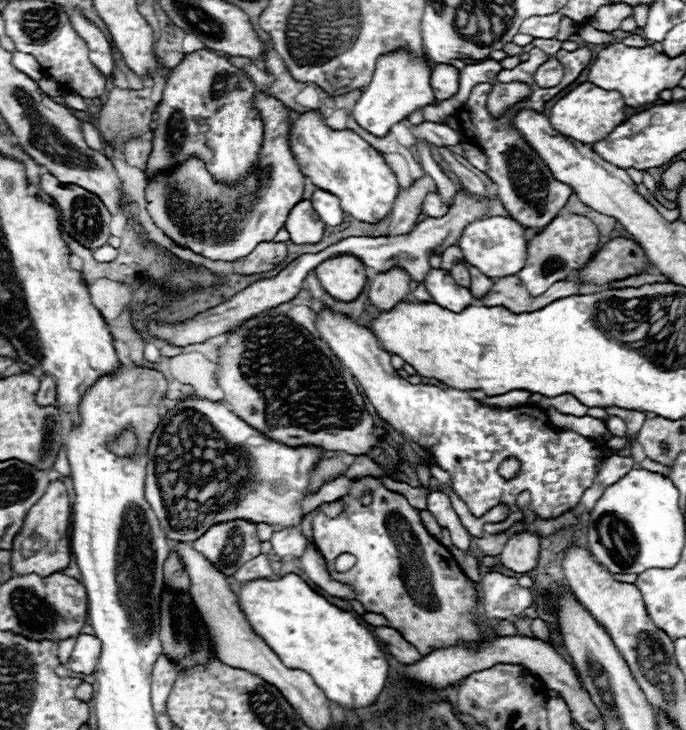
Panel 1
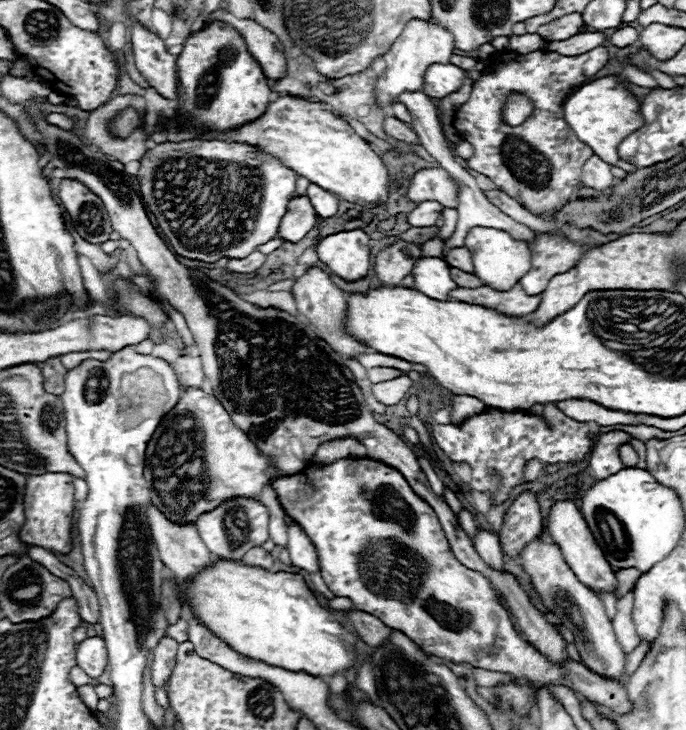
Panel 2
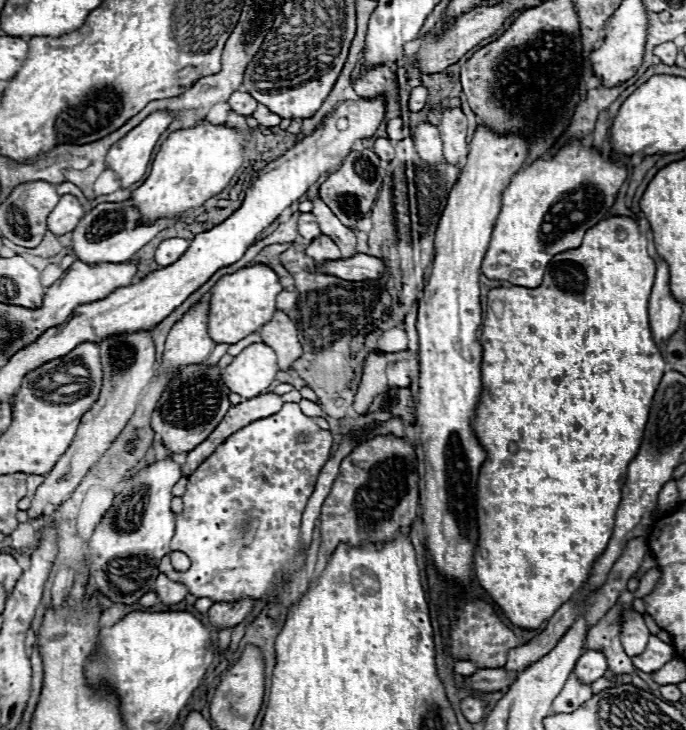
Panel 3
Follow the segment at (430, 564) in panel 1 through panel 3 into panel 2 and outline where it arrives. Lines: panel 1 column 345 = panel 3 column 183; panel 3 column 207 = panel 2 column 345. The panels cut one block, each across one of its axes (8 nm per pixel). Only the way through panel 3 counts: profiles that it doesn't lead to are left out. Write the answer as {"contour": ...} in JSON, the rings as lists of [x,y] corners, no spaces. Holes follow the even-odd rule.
{"contour":[[[342,458],[330,466],[316,470],[304,468],[294,476],[278,478],[274,482],[274,490],[286,514],[294,518],[294,522],[298,522],[314,542],[326,586],[336,596],[350,598],[362,612],[372,612],[372,616],[380,616],[380,620],[390,628],[404,632],[424,654],[446,658],[456,664],[466,662],[474,668],[492,672],[508,672],[516,678],[524,676],[526,680],[542,686],[566,684],[574,692],[588,696],[588,700],[608,706],[620,714],[632,708],[626,698],[626,686],[600,678],[576,660],[568,660],[564,666],[552,664],[544,654],[532,648],[518,630],[514,630],[514,624],[506,608],[498,602],[490,580],[456,560],[434,510],[414,494],[398,470],[372,458]],[[360,488],[366,488],[366,494],[360,494]]]}

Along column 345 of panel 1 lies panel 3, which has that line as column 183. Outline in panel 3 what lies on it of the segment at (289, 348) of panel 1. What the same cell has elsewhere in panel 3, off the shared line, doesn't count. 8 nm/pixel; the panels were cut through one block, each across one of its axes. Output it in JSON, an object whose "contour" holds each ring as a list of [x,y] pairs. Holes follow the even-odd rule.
{"contour":[[[208,362],[188,364],[186,368],[172,372],[172,380],[158,398],[150,416],[154,432],[160,434],[170,452],[190,452],[190,448],[196,448],[202,440],[206,440],[206,436],[210,436],[210,432],[218,426],[218,420],[222,420],[222,416],[230,410],[230,390],[222,384],[220,372],[222,370],[218,366],[208,366]]]}

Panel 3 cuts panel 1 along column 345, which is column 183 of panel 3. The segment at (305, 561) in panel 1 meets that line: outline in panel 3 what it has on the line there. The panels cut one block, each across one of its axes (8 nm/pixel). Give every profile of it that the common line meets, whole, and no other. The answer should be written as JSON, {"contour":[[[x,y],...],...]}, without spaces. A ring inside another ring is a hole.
{"contour":[[[160,574],[156,578],[156,594],[158,598],[164,602],[164,604],[178,604],[184,600],[184,596],[188,594],[188,588],[184,584],[178,584],[178,582],[172,582],[168,580],[164,574]]]}

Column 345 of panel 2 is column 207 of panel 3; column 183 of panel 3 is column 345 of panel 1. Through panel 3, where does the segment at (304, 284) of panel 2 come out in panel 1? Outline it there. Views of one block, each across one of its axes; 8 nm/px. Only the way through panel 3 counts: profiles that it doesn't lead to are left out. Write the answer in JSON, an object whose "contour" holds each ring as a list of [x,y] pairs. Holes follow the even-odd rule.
{"contour":[[[322,310],[316,320],[316,330],[324,338],[324,342],[332,348],[332,352],[340,358],[340,362],[352,372],[354,380],[362,386],[364,396],[374,406],[376,414],[382,420],[386,420],[386,424],[390,424],[394,430],[404,434],[408,440],[416,442],[420,448],[426,448],[430,452],[430,458],[436,462],[436,466],[450,474],[452,490],[468,506],[472,516],[480,518],[492,506],[496,506],[500,502],[504,502],[512,508],[512,514],[504,522],[484,524],[484,532],[488,532],[488,534],[508,530],[514,522],[522,520],[524,512],[522,512],[522,508],[518,508],[516,498],[520,492],[526,492],[526,490],[530,492],[530,498],[532,498],[530,510],[534,512],[534,516],[548,520],[548,518],[558,518],[560,514],[568,512],[570,508],[574,508],[578,504],[582,492],[592,486],[602,462],[606,460],[606,454],[604,454],[606,444],[604,442],[586,438],[574,430],[556,428],[548,420],[546,412],[542,408],[538,408],[536,404],[524,404],[524,406],[514,406],[514,408],[490,408],[490,406],[484,406],[482,402],[474,400],[472,396],[468,396],[468,390],[456,390],[450,386],[438,388],[438,386],[430,386],[430,384],[414,386],[414,384],[406,382],[392,368],[390,354],[380,346],[378,338],[368,328],[356,324],[354,320],[350,320],[346,316],[334,314],[330,310]],[[508,456],[518,458],[522,464],[518,476],[512,480],[504,480],[498,474],[500,462]]]}

